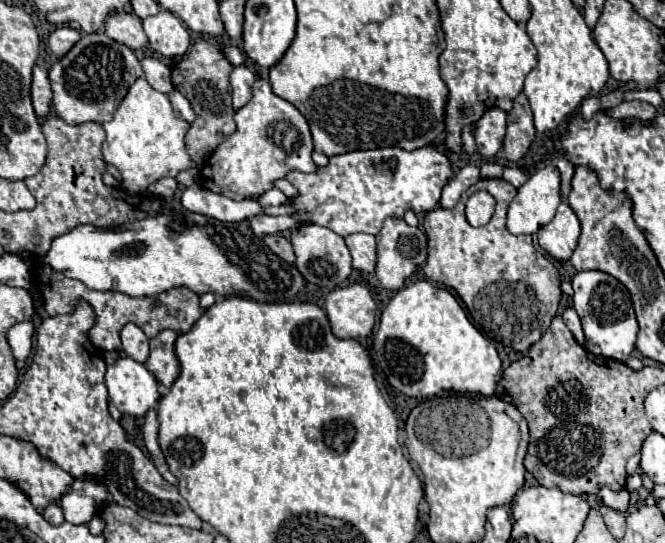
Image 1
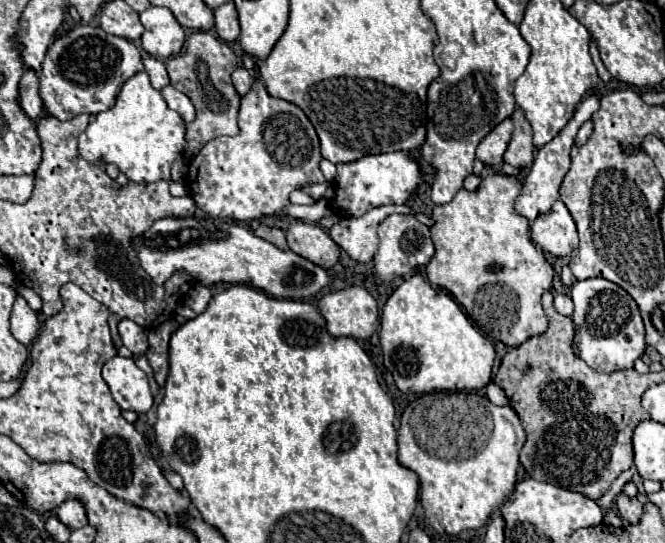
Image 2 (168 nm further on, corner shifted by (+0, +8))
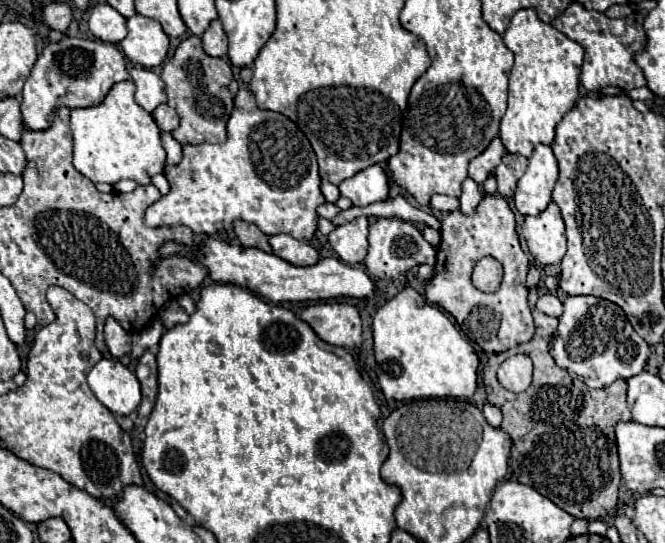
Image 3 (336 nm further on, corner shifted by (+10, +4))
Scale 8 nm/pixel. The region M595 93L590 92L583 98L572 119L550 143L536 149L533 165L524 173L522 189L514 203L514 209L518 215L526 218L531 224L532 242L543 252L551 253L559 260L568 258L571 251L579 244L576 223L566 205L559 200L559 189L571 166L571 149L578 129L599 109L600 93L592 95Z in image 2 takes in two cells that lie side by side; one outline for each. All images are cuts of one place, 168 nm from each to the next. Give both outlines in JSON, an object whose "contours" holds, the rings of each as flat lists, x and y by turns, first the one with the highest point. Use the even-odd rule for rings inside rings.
{"contours":[[[590,92,583,98,581,104,577,106,577,110,575,110,572,119,570,119,564,129,562,129,550,143,536,149,533,165,524,173,522,177,522,189,514,203,515,211,517,211,518,215,526,218,528,222,534,222,537,217,550,211,552,205,556,203,556,200,559,200,561,183,571,166,571,149,572,146,574,146,575,135,581,125,592,118,594,112,599,109,600,93,592,95,595,93,596,92]],[[562,200,530,224,532,242,559,260,568,258,579,244,576,223]]]}

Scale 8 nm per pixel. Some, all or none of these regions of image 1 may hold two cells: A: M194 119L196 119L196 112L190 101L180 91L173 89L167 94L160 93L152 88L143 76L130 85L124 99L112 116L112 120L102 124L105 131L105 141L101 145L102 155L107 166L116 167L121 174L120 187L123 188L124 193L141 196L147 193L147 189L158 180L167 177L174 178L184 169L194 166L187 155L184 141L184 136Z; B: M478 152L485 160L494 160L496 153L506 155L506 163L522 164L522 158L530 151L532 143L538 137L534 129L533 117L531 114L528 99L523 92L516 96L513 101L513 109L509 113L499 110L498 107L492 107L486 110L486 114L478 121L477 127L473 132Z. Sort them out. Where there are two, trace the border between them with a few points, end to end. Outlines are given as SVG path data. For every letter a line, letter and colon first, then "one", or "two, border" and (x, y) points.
A: two, border (167, 94), (173, 114), (177, 118), (190, 123)
B: two, border (507, 113), (506, 130), (501, 153)

